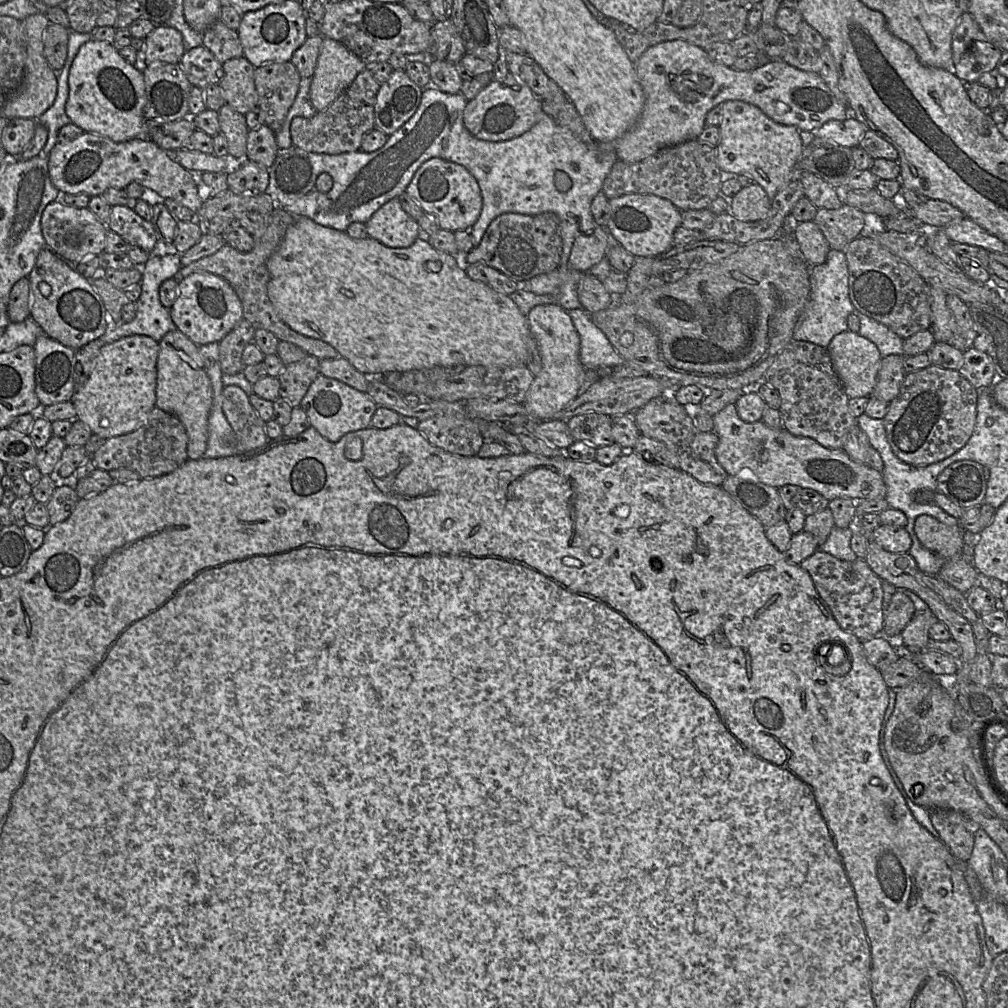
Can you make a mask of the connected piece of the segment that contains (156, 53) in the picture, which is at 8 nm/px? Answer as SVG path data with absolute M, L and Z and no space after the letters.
M157 25L144 41L147 65L152 63L177 64L186 51L181 33L166 25Z

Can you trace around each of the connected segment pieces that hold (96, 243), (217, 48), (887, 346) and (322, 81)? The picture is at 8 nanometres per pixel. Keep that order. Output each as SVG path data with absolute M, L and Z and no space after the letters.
M60 201L49 203L41 216L41 230L46 247L62 259L77 264L90 256L98 256L104 251L106 235L109 231L88 208L74 208Z
M219 19L203 33L202 46L209 49L222 64L243 56L237 30L230 29Z
M855 311L860 322L859 334L873 342L882 358L888 355L904 355L903 341L895 332L886 325Z
M323 37L309 92L315 110L325 110L366 68L367 65L345 45Z

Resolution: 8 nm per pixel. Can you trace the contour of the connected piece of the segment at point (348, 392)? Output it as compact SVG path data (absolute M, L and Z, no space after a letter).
M319 374L308 388L300 407L305 411L313 428L330 442L337 442L349 432L368 428L377 405L367 392Z

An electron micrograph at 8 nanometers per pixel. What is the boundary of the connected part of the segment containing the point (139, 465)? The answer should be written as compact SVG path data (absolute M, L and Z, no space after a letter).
M156 406L144 425L131 433L107 439L92 459L96 469L129 469L142 478L154 478L169 474L185 463L188 460L187 446L188 436L181 421Z

